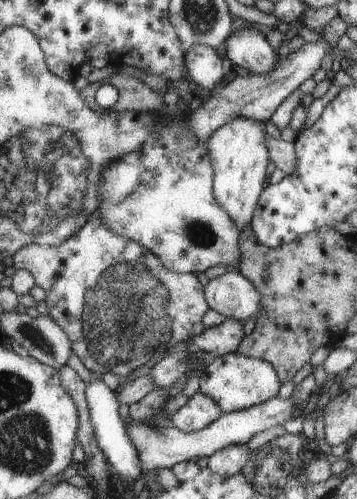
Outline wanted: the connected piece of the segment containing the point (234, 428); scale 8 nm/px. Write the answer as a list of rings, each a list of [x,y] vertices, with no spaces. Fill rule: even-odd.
[[[274,397],[265,403],[244,410],[222,413],[212,424],[193,433],[185,433],[174,427],[153,430],[147,422],[131,421],[126,428],[131,442],[137,446],[141,468],[143,471],[147,471],[159,468],[171,469],[184,461],[216,455],[218,451],[233,444],[246,445],[257,432],[283,425],[290,418],[296,418],[296,402],[291,400],[291,397],[285,398],[285,400]]]

